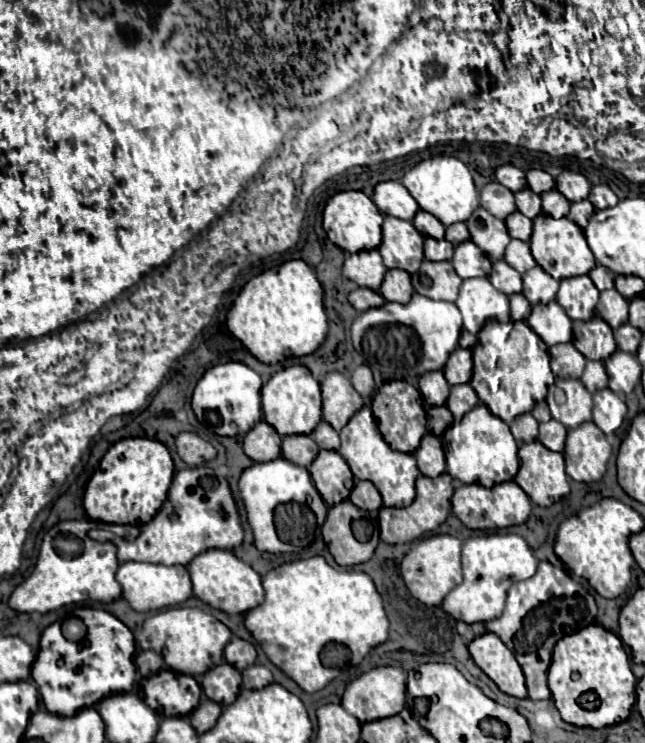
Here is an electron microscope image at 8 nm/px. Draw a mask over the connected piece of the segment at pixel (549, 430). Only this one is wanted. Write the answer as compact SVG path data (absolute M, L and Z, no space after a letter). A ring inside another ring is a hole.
M550 419L546 423L540 423L538 441L544 447L548 447L550 451L564 451L566 435L568 435L568 429L560 421L556 421L556 419Z

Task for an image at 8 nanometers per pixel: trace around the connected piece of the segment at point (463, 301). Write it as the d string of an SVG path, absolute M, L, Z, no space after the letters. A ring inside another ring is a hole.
M474 277L462 281L456 307L462 313L464 327L478 335L486 319L496 319L500 323L510 323L510 303L504 293L494 289L486 277Z

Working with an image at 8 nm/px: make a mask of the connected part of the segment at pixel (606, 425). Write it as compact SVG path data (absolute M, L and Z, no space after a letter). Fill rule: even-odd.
M600 389L594 393L594 423L604 431L616 431L626 417L626 403L610 389Z

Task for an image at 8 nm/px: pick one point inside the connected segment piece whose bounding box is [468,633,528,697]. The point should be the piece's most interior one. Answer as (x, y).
(489, 653)

